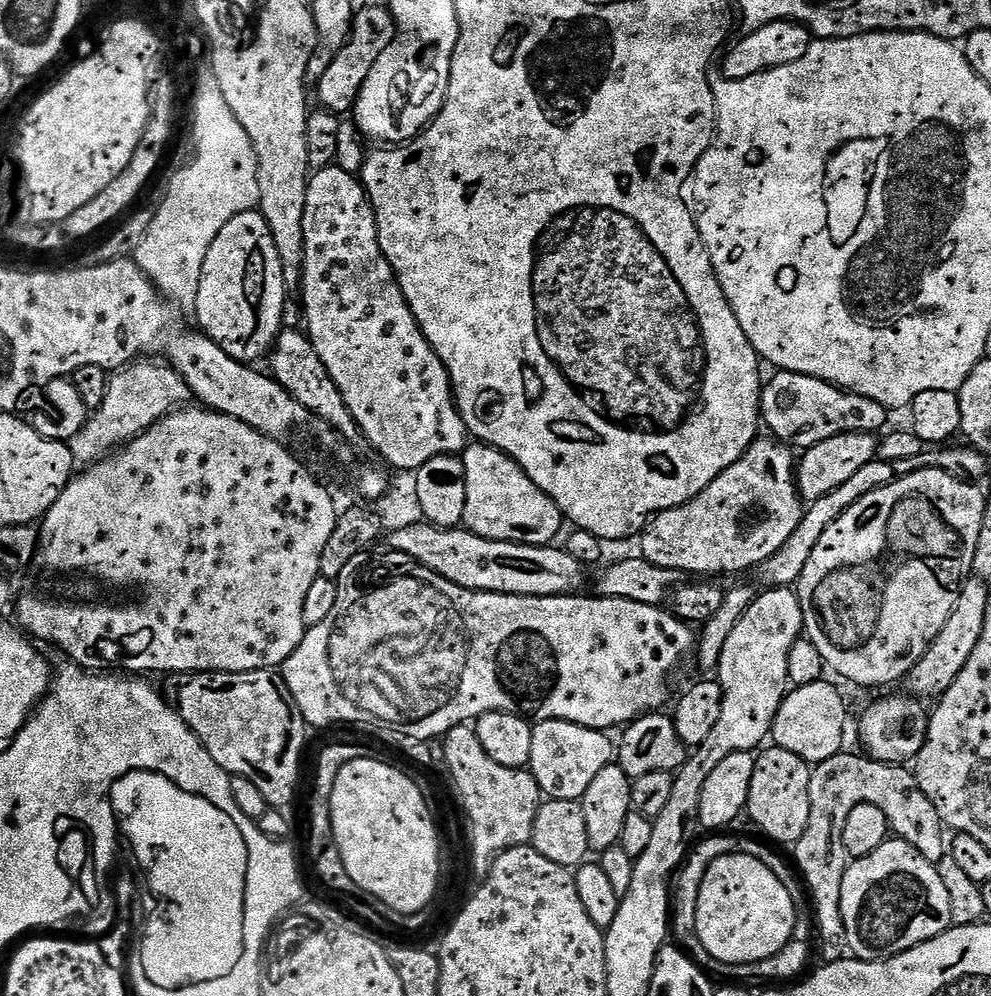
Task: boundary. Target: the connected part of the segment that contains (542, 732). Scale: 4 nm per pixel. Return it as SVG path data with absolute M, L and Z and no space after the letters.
M541 720L532 724L528 768L549 800L583 801L590 782L614 760L614 740L607 731L565 720Z

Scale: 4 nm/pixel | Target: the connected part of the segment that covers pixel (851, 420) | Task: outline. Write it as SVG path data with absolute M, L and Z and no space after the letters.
M777 371L772 381L763 385L760 394L760 414L763 427L768 427L773 437L781 444L791 446L796 450L803 450L814 446L818 442L826 442L826 438L834 438L838 434L850 434L851 432L879 433L879 428L887 422L890 416L889 409L884 408L878 402L866 398L857 392L846 392L837 388L834 384L828 384L806 374L797 372Z

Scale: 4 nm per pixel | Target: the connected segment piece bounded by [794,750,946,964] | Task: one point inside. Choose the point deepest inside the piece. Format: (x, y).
(836, 786)

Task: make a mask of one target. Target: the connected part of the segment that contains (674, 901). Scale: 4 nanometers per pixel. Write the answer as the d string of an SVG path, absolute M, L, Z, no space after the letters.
M708 834L705 840L703 838L697 839L691 845L688 855L684 858L684 863L678 869L678 875L674 880L674 887L670 892L671 935L674 937L674 940L676 936L677 941L675 940L675 943L705 970L711 969L714 961L712 955L702 946L702 942L698 938L696 919L698 918L698 890L702 886L702 878L706 878L706 870L710 870L712 863L723 856L746 854L759 860L764 860L766 856L763 846L758 841L751 840L748 836L724 835L728 834Z

